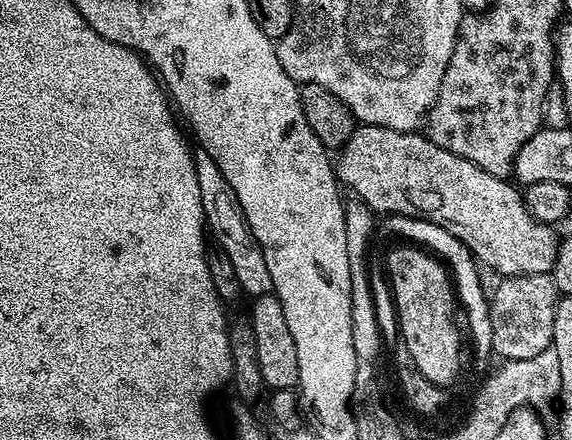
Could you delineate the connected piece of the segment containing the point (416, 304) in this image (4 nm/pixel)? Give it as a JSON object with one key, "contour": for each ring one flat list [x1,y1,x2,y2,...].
{"contour":[[418,246,394,248,386,256,386,268,390,271,390,288,394,291,392,303,400,310,397,331,407,342,409,354,416,370,429,382,449,386,462,368,462,340,454,325,456,293,446,264]]}

